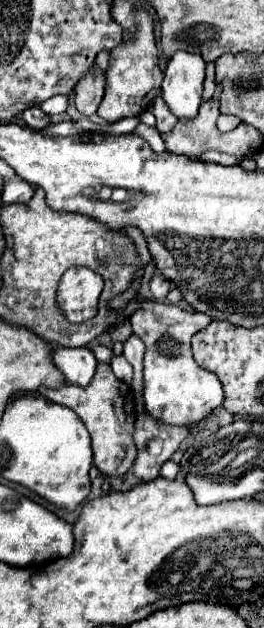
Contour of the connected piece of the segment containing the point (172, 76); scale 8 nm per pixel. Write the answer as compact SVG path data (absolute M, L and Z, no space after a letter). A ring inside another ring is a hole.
M177 52L165 70L161 96L177 118L195 118L201 106L205 60L199 54Z

